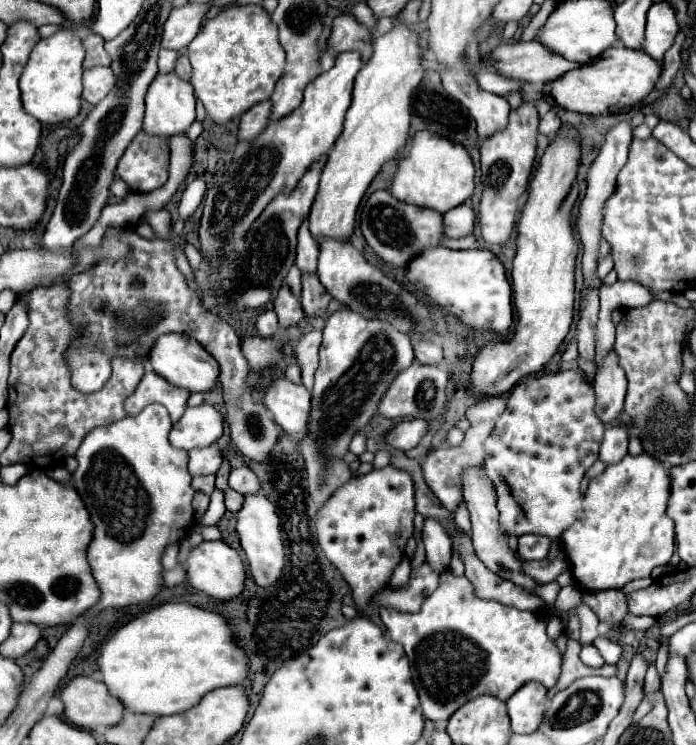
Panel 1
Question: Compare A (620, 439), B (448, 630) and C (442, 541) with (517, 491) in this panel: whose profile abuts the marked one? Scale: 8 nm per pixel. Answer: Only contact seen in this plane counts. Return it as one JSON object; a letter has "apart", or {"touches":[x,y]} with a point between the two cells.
{"A":{"touches":[601,441]},"B":"apart","C":"apart"}

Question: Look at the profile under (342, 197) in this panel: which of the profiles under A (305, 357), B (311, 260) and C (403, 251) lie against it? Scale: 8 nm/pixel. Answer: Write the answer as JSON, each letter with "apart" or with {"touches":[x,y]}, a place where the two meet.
{"A":"apart","B":{"touches":[311,233]},"C":{"touches":[358,209]}}

